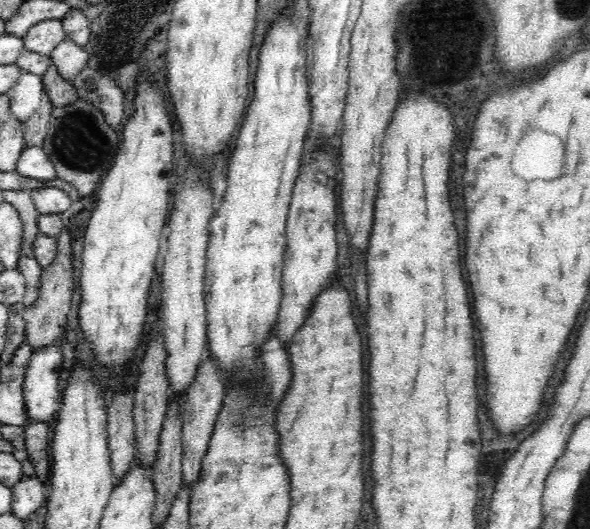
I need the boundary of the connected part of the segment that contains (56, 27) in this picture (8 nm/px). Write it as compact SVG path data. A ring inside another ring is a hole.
M45 20L35 24L23 36L25 49L47 56L53 52L57 44L67 38L62 27L62 20Z

